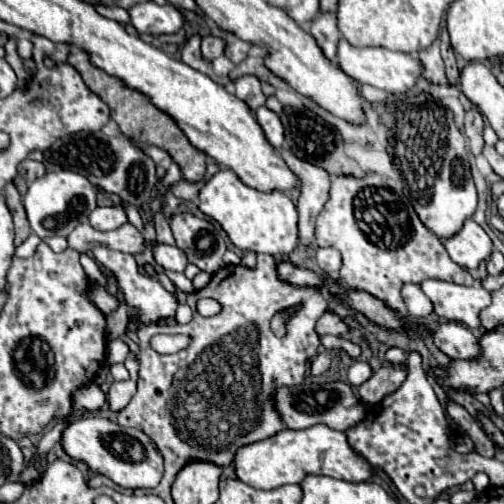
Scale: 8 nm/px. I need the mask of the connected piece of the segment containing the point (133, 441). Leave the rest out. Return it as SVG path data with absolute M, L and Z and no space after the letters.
M82 417L66 423L60 443L74 461L86 463L90 471L112 479L120 487L156 487L162 479L162 455L140 429L120 427L104 417Z

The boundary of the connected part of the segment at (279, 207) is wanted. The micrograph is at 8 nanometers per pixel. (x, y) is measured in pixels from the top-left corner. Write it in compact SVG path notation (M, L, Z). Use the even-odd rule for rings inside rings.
M220 169L200 191L200 211L216 219L228 233L230 241L242 251L268 253L274 257L288 257L298 245L298 213L284 191L262 193L248 187L232 169Z

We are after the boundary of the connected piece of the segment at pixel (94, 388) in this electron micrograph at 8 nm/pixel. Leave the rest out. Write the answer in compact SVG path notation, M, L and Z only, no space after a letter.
M92 381L88 385L84 385L82 389L78 389L72 397L72 405L74 409L88 409L88 411L96 411L104 405L106 395L100 391L100 387Z

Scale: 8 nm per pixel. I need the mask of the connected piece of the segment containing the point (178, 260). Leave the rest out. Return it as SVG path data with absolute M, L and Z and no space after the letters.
M154 245L154 259L158 265L162 265L166 271L184 271L188 265L188 259L184 255L184 251L180 251L178 247L170 247L170 245Z

